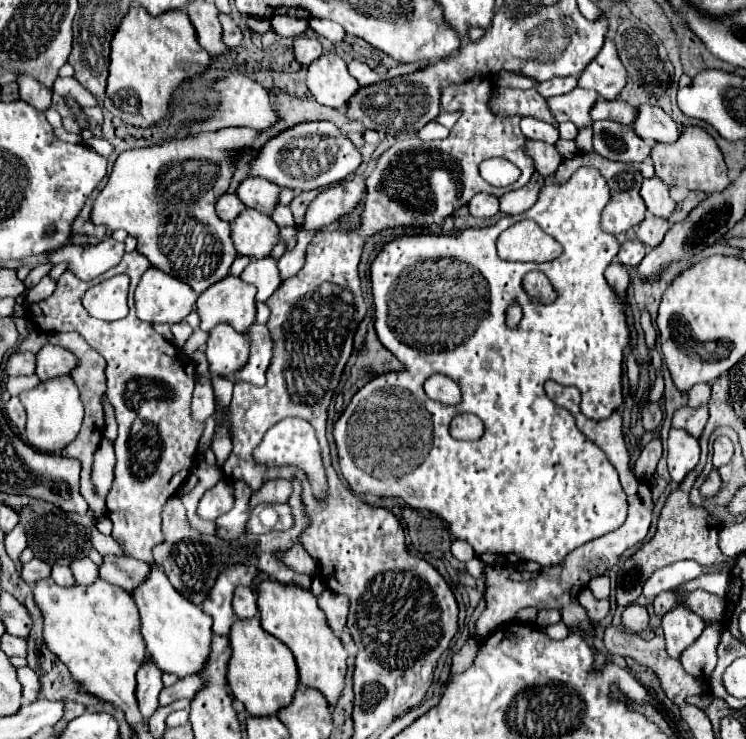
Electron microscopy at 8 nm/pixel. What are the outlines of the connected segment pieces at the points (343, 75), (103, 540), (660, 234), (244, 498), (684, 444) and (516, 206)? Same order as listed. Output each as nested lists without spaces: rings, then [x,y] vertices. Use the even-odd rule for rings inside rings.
[[[326,51],[320,59],[310,63],[306,85],[318,103],[336,109],[344,107],[346,99],[358,89],[358,81],[350,75],[346,61],[334,51]]]
[[[92,525],[92,535],[90,535],[93,547],[100,555],[122,555],[122,551],[118,551],[118,543],[114,543],[114,539],[110,539],[110,535],[106,537],[98,531],[96,525]]]
[[[648,213],[644,217],[644,221],[636,227],[636,235],[638,235],[638,239],[642,239],[642,243],[646,247],[656,247],[664,239],[668,227],[670,227],[668,219],[660,219],[660,217]]]
[[[234,481],[234,507],[216,519],[218,537],[232,541],[244,533],[244,525],[248,521],[248,499],[252,497],[252,489],[244,481]]]
[[[670,429],[668,437],[668,471],[672,481],[680,483],[698,463],[700,447],[694,437],[682,429]]]
[[[534,173],[532,179],[522,189],[516,189],[512,193],[512,201],[500,199],[500,211],[506,213],[506,215],[518,215],[518,213],[530,209],[536,203],[542,185],[544,185],[544,179],[538,173]]]

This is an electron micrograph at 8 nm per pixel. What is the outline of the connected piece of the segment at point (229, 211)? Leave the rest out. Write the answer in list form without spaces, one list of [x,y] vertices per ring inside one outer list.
[[[224,193],[222,197],[218,197],[216,201],[216,215],[224,221],[234,221],[242,211],[246,209],[246,205],[236,197],[236,195],[228,195]]]

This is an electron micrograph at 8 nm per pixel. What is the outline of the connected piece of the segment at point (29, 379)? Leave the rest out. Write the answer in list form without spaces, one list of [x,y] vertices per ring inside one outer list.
[[[36,374],[8,377],[5,389],[11,396],[18,396],[22,391],[34,388],[38,383],[40,383],[40,379]]]

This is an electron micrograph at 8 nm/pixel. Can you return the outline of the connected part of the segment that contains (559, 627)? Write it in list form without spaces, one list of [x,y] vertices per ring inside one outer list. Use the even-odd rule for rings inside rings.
[[[560,621],[560,623],[556,623],[556,625],[548,625],[548,627],[540,627],[550,639],[566,639],[568,637],[568,633],[570,633],[570,629]]]

